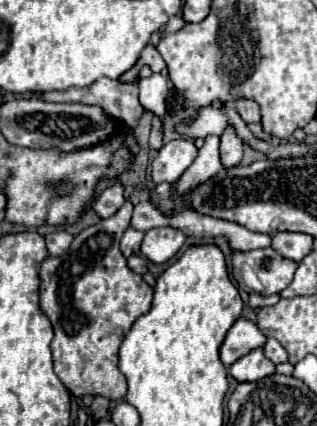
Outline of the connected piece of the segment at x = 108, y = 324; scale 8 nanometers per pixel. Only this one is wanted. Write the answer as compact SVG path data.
M127 200L117 210L117 214L97 222L95 226L85 228L79 236L75 236L71 248L65 254L57 258L49 256L41 264L41 272L39 272L41 310L49 316L55 330L55 338L51 342L55 374L75 398L83 398L89 394L89 396L105 396L109 400L119 402L127 394L127 380L119 370L119 346L125 334L129 332L129 328L133 326L133 322L141 314L149 312L151 300L153 300L153 288L143 282L141 274L133 272L127 266L127 258L119 250L119 240L131 224L131 212L133 212L133 204Z

